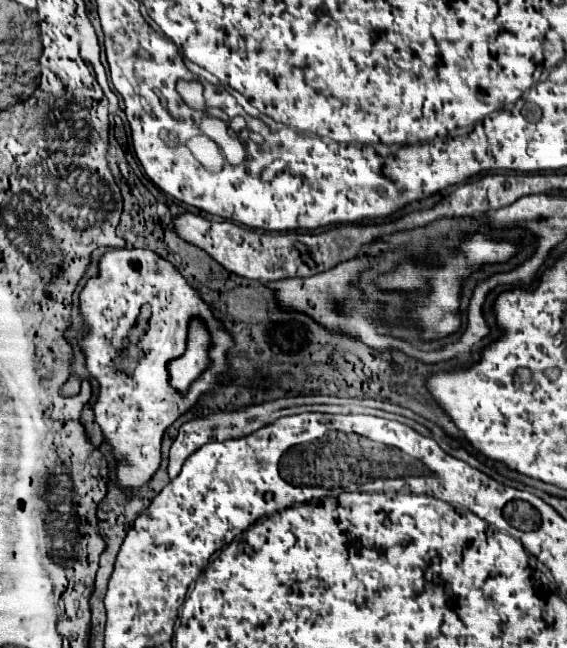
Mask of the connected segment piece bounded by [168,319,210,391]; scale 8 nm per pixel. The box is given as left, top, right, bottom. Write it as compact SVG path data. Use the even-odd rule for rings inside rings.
M194 319L190 323L190 333L188 333L188 349L182 357L174 359L168 363L168 373L170 373L170 383L172 387L186 391L188 385L200 377L200 373L206 369L208 361L208 347L210 347L210 337L202 321Z

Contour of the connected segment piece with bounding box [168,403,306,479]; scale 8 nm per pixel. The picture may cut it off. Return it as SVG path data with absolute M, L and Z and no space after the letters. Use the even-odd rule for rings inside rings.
M260 403L260 405L250 405L244 409L236 409L236 411L228 411L228 413L212 413L200 419L192 419L188 423L184 423L180 427L180 433L176 437L176 441L170 447L170 463L168 463L168 475L170 479L174 479L180 473L182 463L194 453L198 451L202 445L206 445L208 441L224 441L224 439L236 439L242 435L248 435L272 421L276 421L278 417L284 415L294 415L294 413L304 413L304 405L300 407L274 407L274 403Z

